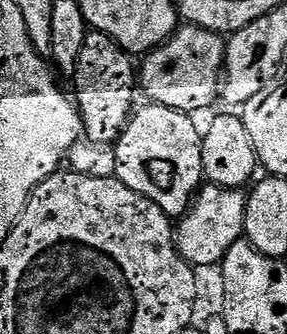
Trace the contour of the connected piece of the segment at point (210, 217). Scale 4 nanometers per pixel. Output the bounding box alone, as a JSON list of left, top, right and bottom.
[175,185,247,266]

